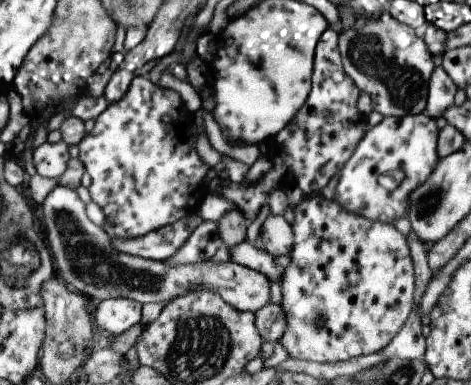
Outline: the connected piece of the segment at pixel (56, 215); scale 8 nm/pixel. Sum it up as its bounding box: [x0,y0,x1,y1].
[38,184,270,312]

